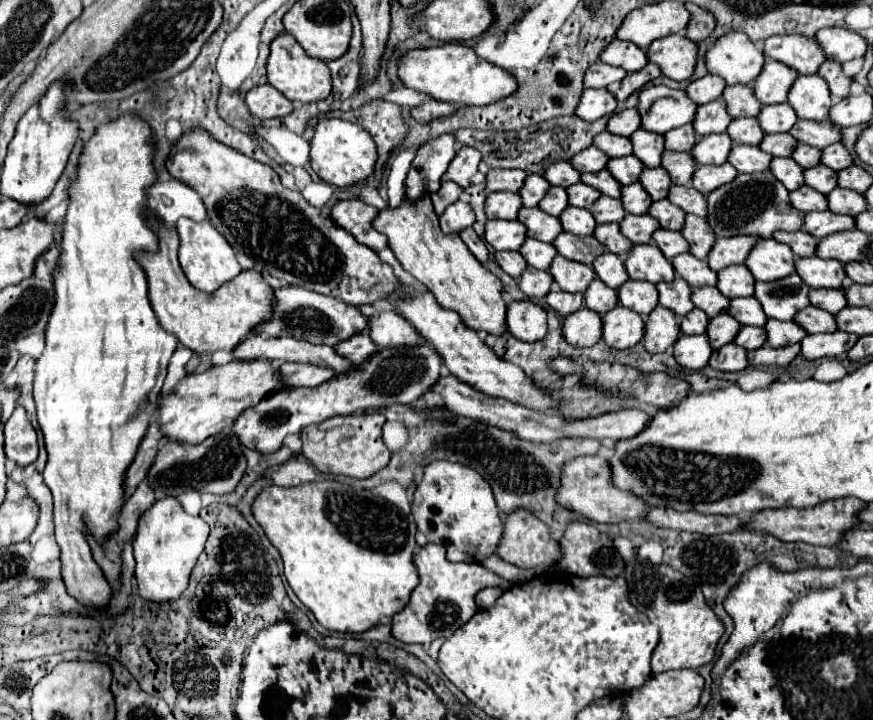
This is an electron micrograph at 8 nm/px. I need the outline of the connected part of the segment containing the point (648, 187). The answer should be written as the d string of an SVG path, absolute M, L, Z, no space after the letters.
M646 168L642 172L640 182L652 200L664 200L668 196L668 190L672 186L672 176L666 172L668 170L664 170L664 168L654 168L654 170Z

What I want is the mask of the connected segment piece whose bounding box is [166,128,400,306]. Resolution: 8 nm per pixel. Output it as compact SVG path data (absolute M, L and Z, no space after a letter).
M194 128L192 134L178 140L178 152L166 158L166 170L198 192L212 226L236 252L254 260L254 270L266 270L288 284L354 306L384 300L400 284L376 252L356 242L322 210L310 206L298 190L284 188L268 164L218 142L204 128Z

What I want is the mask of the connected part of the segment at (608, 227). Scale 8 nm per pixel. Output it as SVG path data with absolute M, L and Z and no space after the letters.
M600 224L594 230L594 236L604 242L604 246L614 252L614 250L626 250L626 252L614 252L614 254L628 254L632 250L632 242L628 242L628 238L620 232L618 224Z

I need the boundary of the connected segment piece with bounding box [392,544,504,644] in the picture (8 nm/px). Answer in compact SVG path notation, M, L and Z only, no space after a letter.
M438 544L418 548L414 554L414 564L420 574L420 584L414 588L406 608L392 618L392 636L406 644L430 644L436 638L450 638L458 626L466 624L477 612L476 594L488 586L500 586L504 582L482 564L448 562L442 546Z

